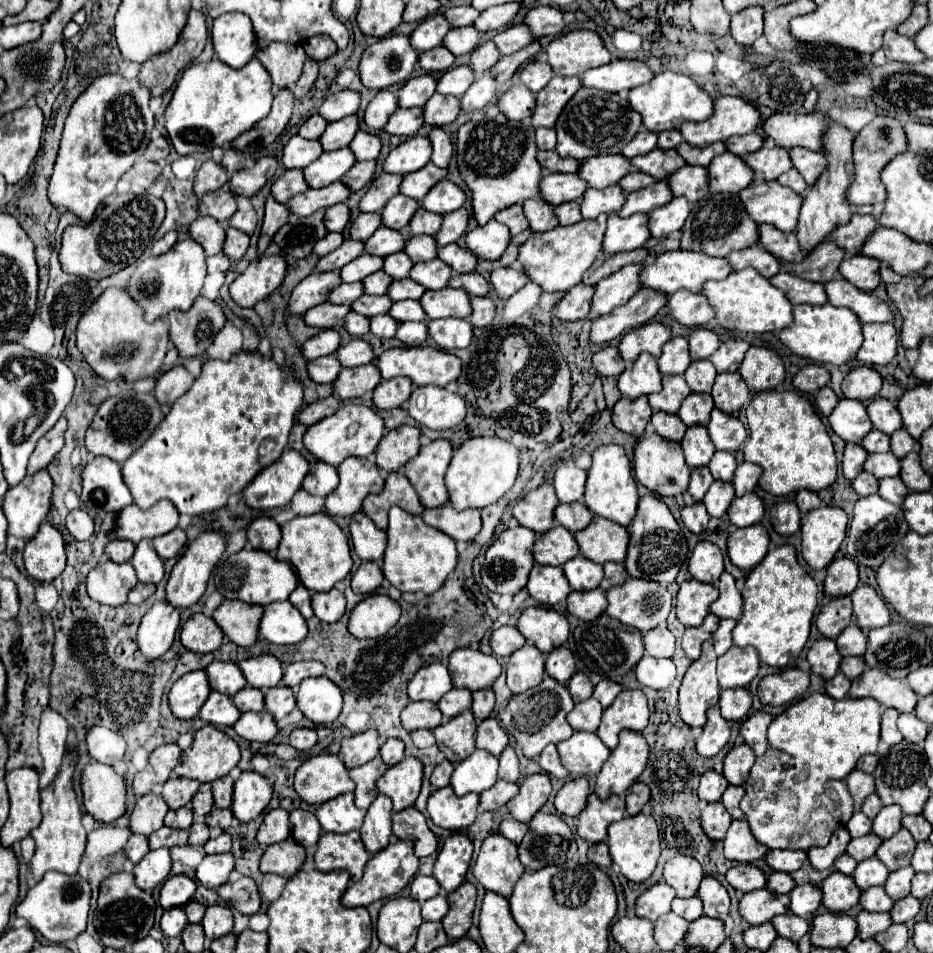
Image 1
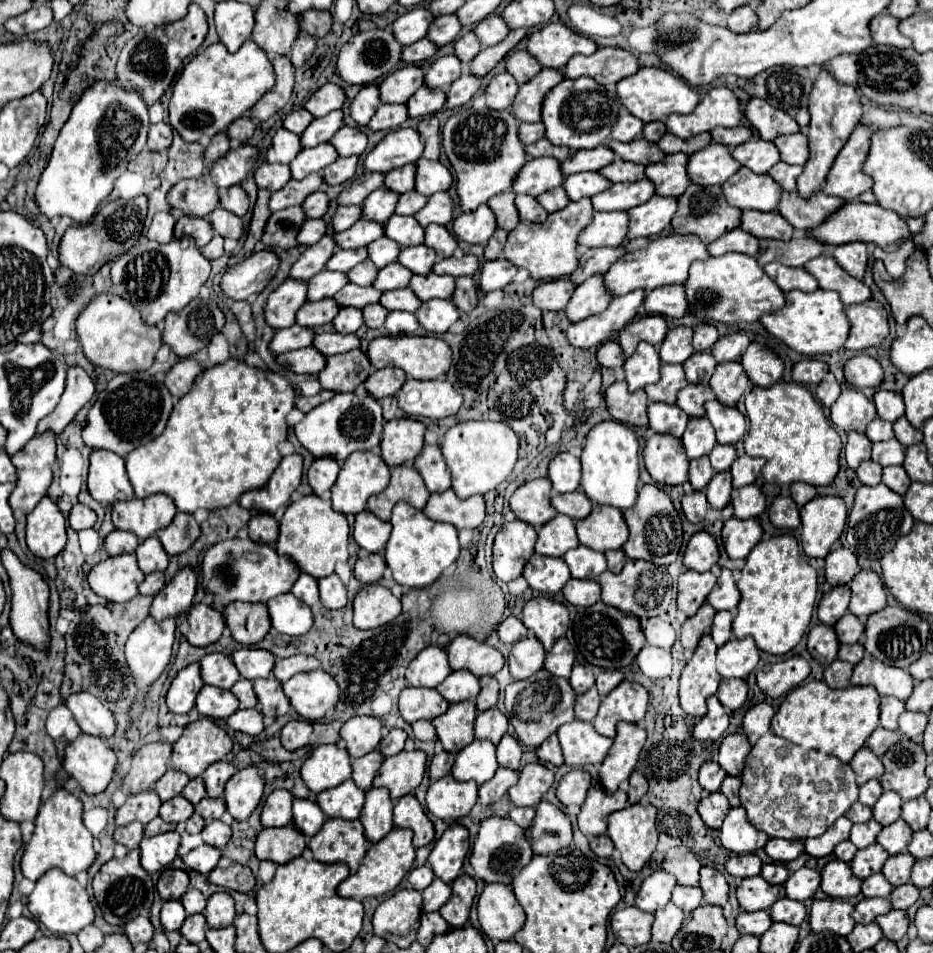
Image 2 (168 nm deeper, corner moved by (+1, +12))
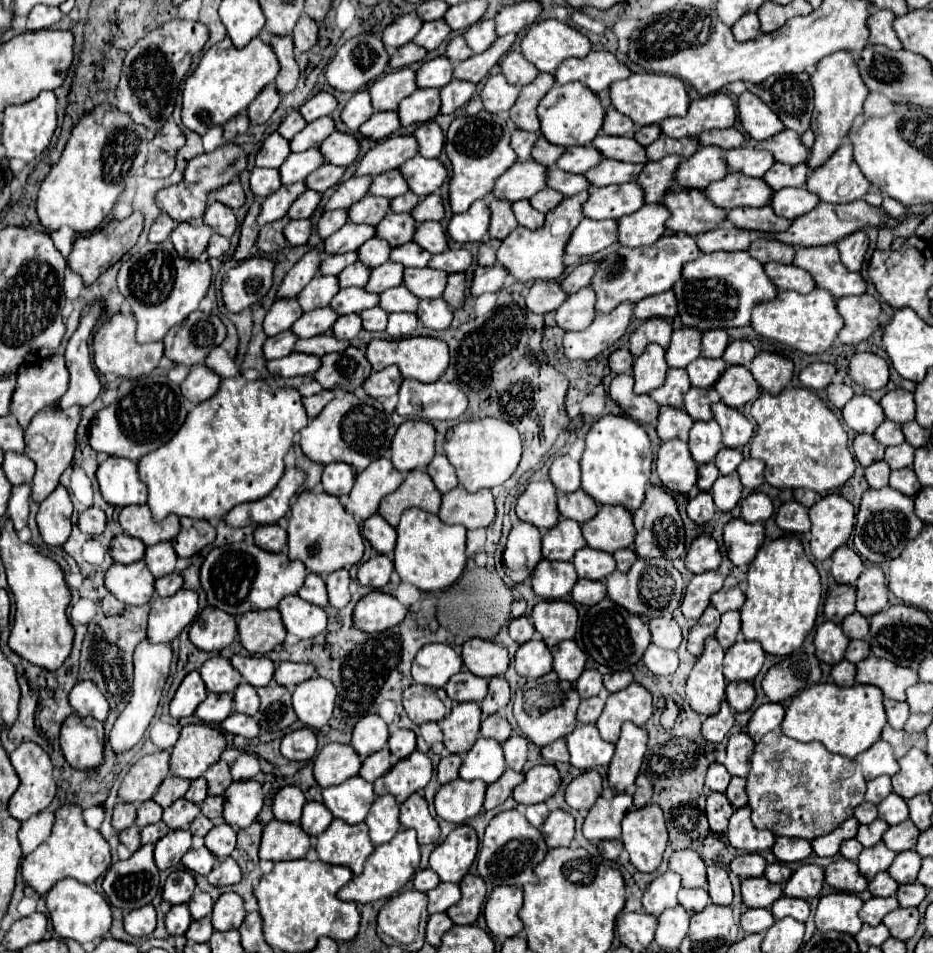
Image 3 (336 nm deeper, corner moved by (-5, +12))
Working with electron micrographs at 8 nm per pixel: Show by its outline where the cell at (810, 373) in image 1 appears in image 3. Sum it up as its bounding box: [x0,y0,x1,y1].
[800,362,836,390]

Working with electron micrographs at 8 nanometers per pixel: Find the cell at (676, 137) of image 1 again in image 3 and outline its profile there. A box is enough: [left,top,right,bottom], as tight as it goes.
[634,126,660,146]

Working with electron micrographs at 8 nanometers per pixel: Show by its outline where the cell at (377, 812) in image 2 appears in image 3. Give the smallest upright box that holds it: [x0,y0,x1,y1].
[366,794,400,846]

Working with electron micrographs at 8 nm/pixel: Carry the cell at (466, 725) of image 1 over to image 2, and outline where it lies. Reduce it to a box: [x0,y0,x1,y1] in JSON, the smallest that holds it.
[432,700,476,754]

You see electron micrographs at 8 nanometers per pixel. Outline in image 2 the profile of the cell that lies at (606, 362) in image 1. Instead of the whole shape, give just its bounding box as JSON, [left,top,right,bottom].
[596,340,624,368]

